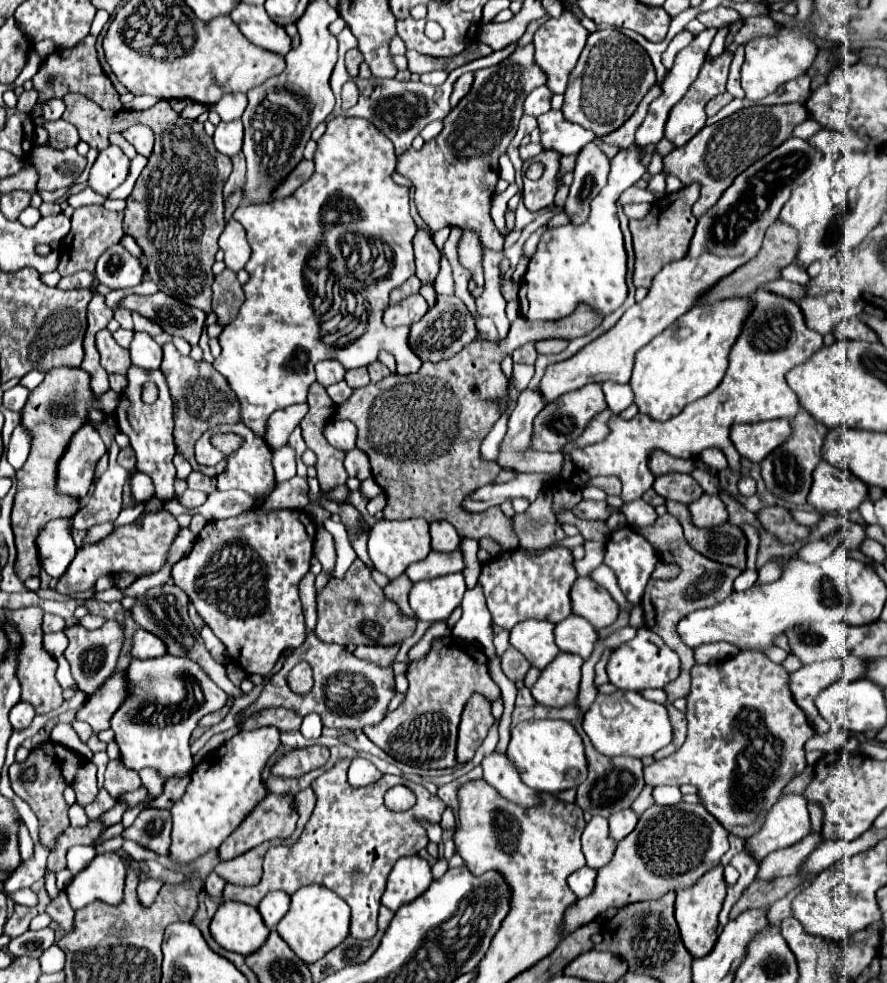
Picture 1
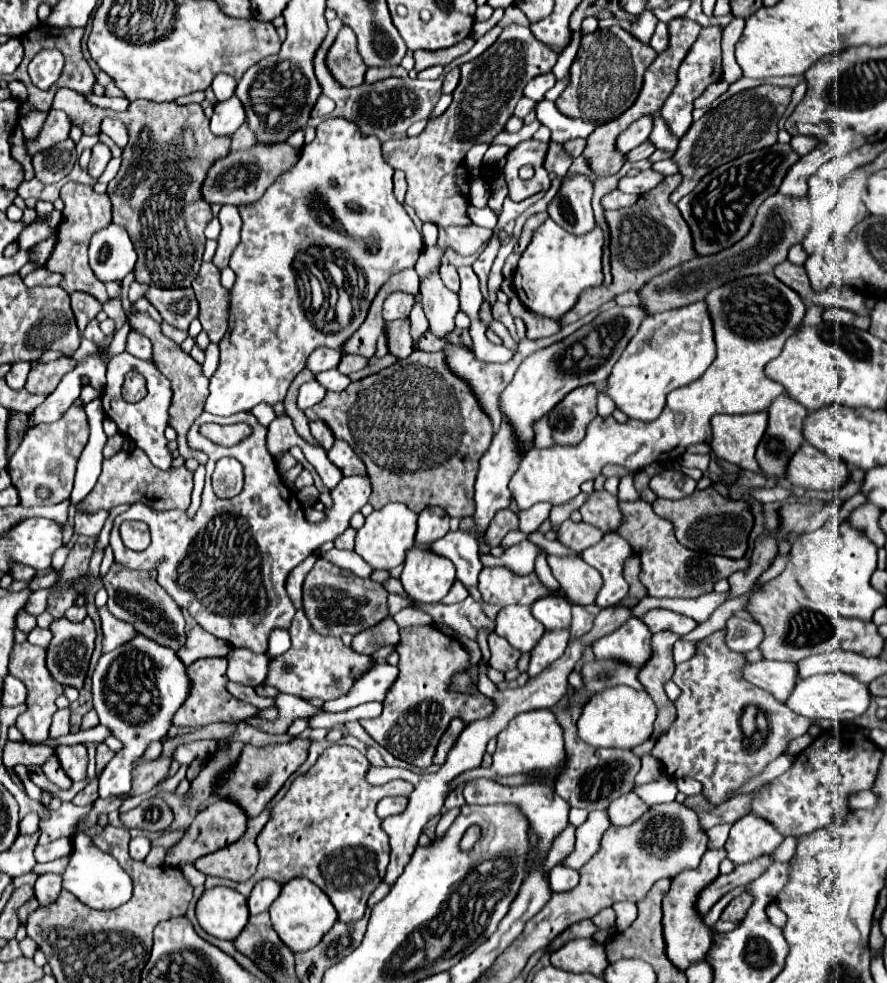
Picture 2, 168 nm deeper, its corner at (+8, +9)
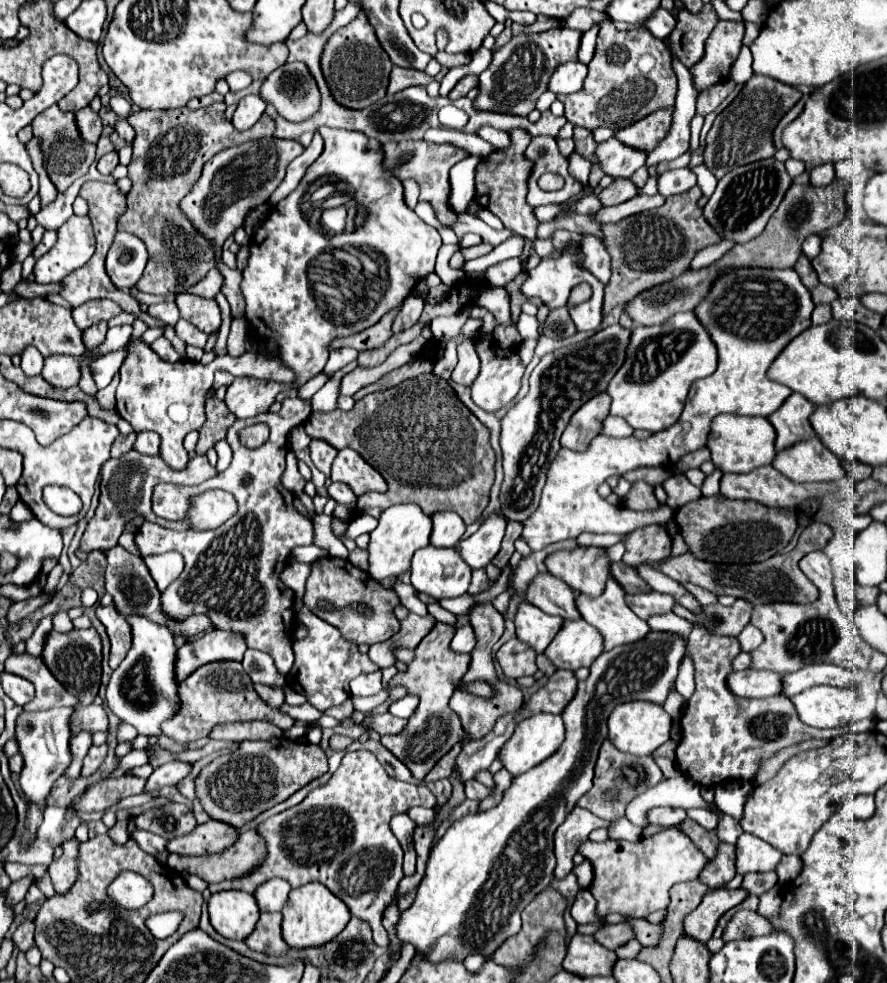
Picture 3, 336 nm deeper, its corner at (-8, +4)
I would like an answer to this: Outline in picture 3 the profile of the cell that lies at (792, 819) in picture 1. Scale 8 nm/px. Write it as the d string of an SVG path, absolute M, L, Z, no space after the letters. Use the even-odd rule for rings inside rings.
M742 834L736 842L736 872L770 872L780 862L782 854L776 848L768 848L764 840L756 840L756 836Z

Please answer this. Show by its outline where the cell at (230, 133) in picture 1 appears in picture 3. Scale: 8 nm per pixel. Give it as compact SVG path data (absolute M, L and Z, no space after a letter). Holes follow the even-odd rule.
M250 94L238 102L238 110L234 112L232 124L236 126L236 130L248 130L258 122L264 110L266 110L266 102L260 96Z

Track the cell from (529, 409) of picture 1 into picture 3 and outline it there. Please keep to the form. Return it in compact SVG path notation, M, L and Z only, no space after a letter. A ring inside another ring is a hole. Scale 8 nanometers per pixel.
M492 514L490 518L486 518L482 522L482 526L480 526L480 530L476 534L472 534L466 540L460 540L458 550L460 550L462 558L466 560L466 564L472 570L486 568L492 562L492 558L500 550L500 542L504 538L504 530L506 530L504 516Z

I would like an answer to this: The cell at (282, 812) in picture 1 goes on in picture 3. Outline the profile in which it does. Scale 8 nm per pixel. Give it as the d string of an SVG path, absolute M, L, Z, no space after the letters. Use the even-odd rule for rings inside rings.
M210 820L200 824L192 834L172 838L166 844L168 852L184 854L184 856L202 856L202 854L216 854L236 842L236 830L224 822Z

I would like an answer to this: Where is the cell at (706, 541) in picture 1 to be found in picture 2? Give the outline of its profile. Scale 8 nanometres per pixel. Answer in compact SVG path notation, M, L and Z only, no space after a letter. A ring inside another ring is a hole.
M708 487L704 491L694 491L692 495L682 497L678 501L656 499L652 507L656 515L672 521L676 539L692 551L704 551L704 553L730 557L730 559L742 559L748 549L748 535L752 531L754 519L744 501L724 499L720 493Z

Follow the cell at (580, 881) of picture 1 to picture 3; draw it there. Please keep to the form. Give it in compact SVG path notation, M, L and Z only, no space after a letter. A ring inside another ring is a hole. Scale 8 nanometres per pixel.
M580 890L570 914L576 924L602 924L602 918L596 914L596 900L588 890Z

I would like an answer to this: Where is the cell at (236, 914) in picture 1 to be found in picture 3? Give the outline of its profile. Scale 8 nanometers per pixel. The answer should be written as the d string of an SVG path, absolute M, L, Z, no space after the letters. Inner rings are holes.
M222 890L208 900L210 924L218 934L232 940L244 940L258 920L256 898L240 890Z

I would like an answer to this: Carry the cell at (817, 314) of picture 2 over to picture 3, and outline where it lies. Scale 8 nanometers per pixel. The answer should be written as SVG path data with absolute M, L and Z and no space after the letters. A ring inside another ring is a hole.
M818 304L812 312L812 324L822 324L826 320L832 318L832 312L830 312L830 304Z

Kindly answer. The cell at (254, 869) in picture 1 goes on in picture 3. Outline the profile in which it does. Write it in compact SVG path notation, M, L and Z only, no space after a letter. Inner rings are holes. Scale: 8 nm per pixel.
M246 830L224 852L208 856L168 856L168 866L180 874L196 874L204 882L222 882L244 876L264 858L264 840L254 830Z

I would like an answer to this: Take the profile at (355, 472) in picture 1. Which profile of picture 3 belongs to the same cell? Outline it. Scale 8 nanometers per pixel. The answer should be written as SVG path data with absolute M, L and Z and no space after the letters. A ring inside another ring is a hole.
M344 448L338 452L338 456L332 462L332 476L334 482L344 482L352 488L356 496L362 496L366 492L386 492L386 480L376 472L364 458L350 450Z

